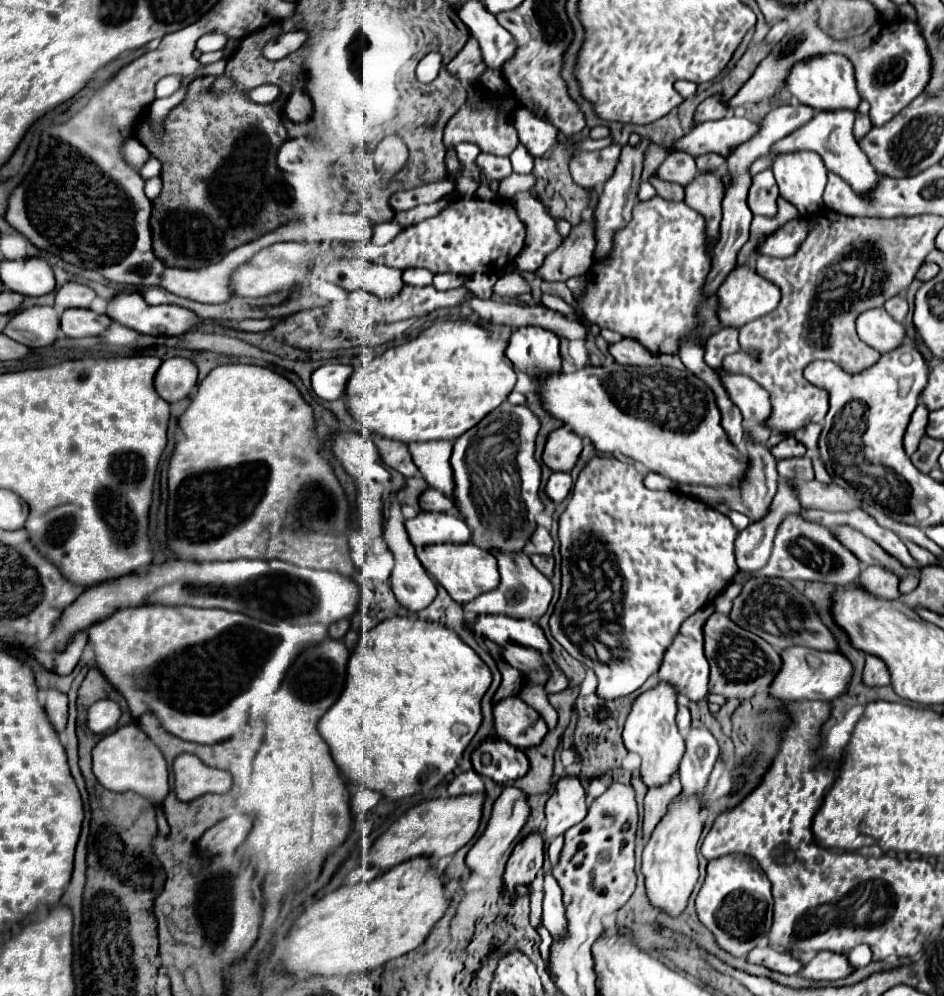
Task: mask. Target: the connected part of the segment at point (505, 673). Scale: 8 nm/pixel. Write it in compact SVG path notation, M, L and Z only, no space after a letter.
M502 660L497 662L497 666L502 674L502 681L492 699L494 703L509 696L517 695L524 685L523 675L517 669L507 665Z

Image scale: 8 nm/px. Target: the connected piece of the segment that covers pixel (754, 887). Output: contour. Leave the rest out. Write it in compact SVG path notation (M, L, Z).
M745 854L721 856L707 864L707 876L695 898L695 908L699 920L715 934L721 948L733 956L745 956L749 950L753 950L753 946L745 944L771 928L771 882L755 858Z

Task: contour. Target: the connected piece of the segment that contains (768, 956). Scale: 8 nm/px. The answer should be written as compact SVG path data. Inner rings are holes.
M767 950L765 956L761 960L755 960L771 970L777 970L777 972L783 972L783 974L795 974L803 968L803 962L797 960L793 954L789 952L779 952L779 950Z

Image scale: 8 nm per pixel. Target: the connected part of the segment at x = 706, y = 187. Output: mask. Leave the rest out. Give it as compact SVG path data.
M699 174L689 186L685 186L685 204L705 216L707 234L713 242L719 238L723 194L725 186L721 184L721 176L715 174Z

